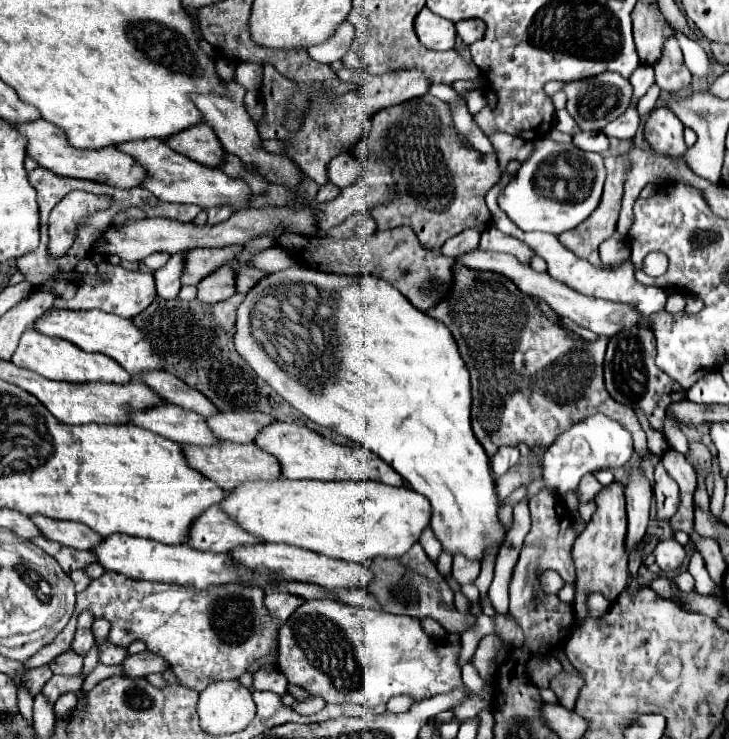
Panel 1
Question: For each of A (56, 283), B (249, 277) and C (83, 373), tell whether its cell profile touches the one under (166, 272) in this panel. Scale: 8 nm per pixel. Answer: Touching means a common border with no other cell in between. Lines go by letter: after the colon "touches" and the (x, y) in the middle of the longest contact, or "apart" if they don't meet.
A: touches (155, 284)
B: apart
C: apart

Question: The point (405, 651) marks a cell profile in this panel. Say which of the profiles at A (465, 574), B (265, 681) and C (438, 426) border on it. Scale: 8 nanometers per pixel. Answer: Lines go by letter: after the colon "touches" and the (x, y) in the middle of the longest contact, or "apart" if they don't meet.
A: apart
B: touches (284, 675)
C: apart

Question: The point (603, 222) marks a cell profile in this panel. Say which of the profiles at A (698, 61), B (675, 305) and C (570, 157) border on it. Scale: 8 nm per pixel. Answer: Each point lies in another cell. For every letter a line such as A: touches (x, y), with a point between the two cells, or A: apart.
A: apart
B: apart
C: touches (599, 202)

